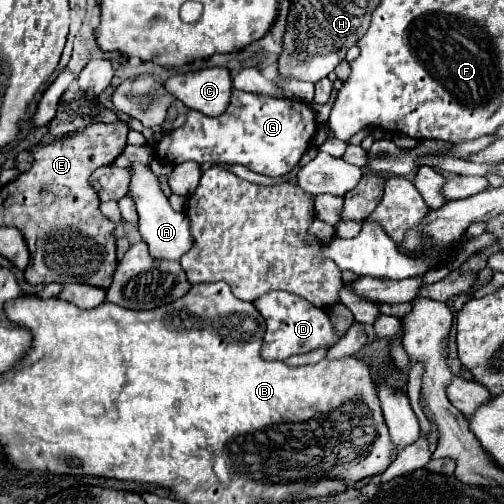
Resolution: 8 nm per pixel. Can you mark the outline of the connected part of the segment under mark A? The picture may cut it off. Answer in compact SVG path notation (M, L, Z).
M130 164L128 166L132 178L130 178L130 192L128 196L132 196L138 216L140 216L140 234L142 240L148 244L152 258L158 260L180 260L190 248L192 248L192 236L190 236L190 226L188 226L188 218L182 212L176 212L168 198L164 196L158 176L152 174L148 164Z

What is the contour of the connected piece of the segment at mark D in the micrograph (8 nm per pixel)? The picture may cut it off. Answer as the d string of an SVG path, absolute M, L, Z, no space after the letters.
M274 290L260 296L254 306L266 322L266 336L260 356L268 362L286 360L294 354L306 354L316 348L330 348L340 340L340 334L330 322L330 314L318 306L310 306L310 302L304 302L304 298L296 298L296 294Z

